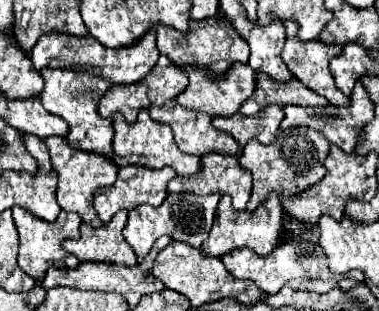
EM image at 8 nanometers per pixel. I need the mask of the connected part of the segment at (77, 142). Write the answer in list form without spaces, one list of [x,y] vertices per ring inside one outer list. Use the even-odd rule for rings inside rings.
[[[44,68],[40,72],[44,76],[44,90],[40,94],[42,106],[50,114],[60,116],[62,120],[68,122],[68,134],[66,134],[68,144],[76,150],[112,156],[112,136],[114,136],[112,122],[106,120],[106,118],[100,118],[100,114],[96,110],[98,100],[102,98],[102,94],[112,84],[106,78],[100,78],[96,74],[88,74],[88,72],[82,72],[82,70],[50,70],[50,68]]]

